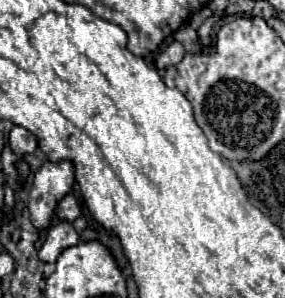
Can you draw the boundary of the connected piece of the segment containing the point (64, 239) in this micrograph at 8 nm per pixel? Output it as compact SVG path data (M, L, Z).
M60 221L58 225L50 227L48 231L48 237L42 245L42 249L38 251L38 257L44 261L44 263L56 263L58 255L72 247L72 245L78 245L80 241L80 235L74 231L72 223L66 223L66 221Z

